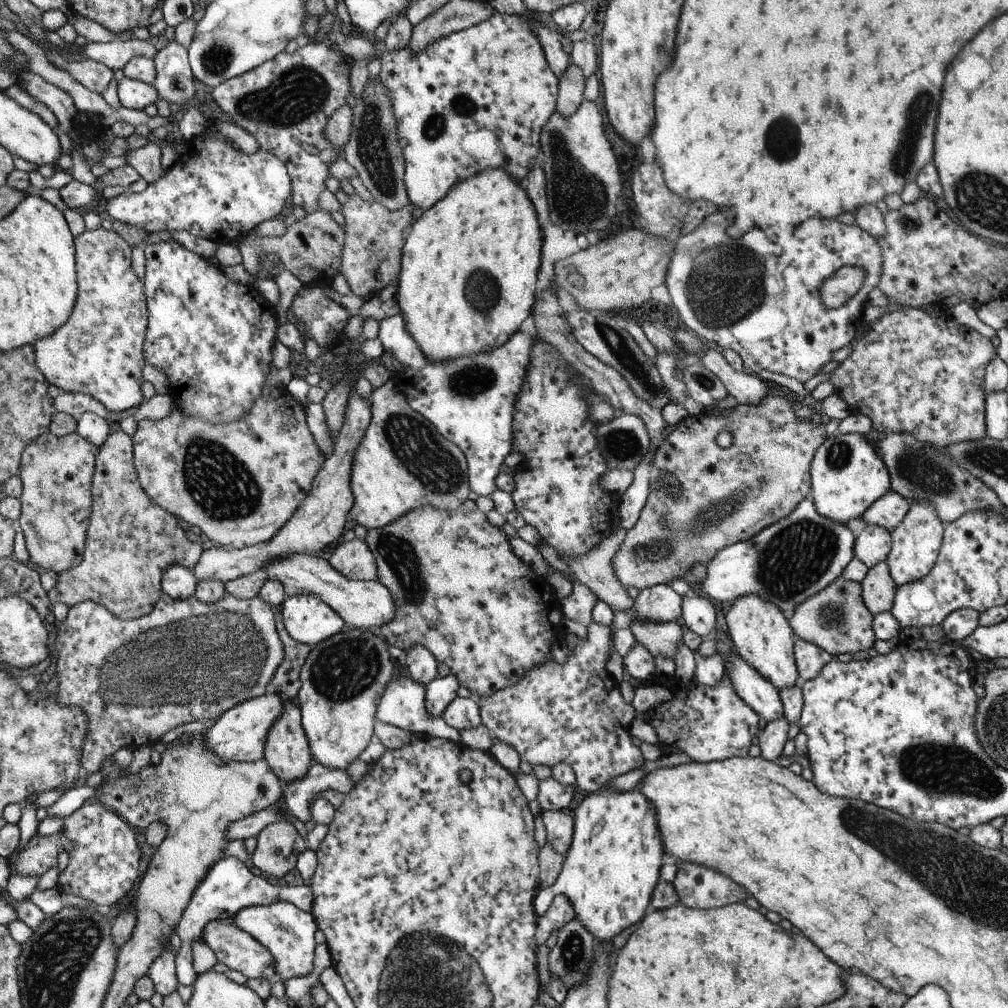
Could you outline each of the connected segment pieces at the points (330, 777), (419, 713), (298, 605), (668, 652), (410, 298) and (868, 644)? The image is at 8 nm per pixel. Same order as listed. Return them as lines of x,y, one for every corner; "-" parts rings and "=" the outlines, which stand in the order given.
314,763
306,772
305,778
284,784
284,803
292,815
306,823
312,820
310,800
314,796
320,796
322,792
330,789
346,795
352,790
355,782
345,770
334,770
=
398,664
398,674
394,674
394,679
386,684
384,697
377,707
377,720
390,724
406,732
415,733
422,736
444,738
448,742
461,742
461,732
449,726
440,716
430,714
427,707
428,690
424,683
416,682
412,675
409,675
407,668
=
302,594
285,596
280,618
294,640
310,646
339,634
345,622
328,603
=
640,620
632,624
632,634
636,642
646,646
650,650
652,657
662,656
662,658
676,658
676,646
680,648
683,641
685,628
680,621
672,622
652,622
652,620
=
490,168
484,172
478,172
473,178
466,178
466,180
458,182
446,194
445,198
442,198
437,205
432,206
429,210
424,210
422,216
413,222
414,226
408,228
410,238
405,238
404,253
401,256
401,274
397,286
396,302
401,315
405,316
410,334
425,352
426,358
430,358
432,362
442,362
442,360
452,360
452,358
497,350
498,346
509,342
510,338
520,331
522,322
531,316
530,310
534,304
534,292
536,292
536,280
538,280
536,272
540,266
541,220
538,219
537,208
534,207
534,202
530,199
524,183
518,181
508,170
502,170
502,168
=
840,576
824,590
808,598
793,610
789,624
795,637
845,659
861,657
874,647
877,639
873,632
873,618
874,615
864,605
861,584
845,580

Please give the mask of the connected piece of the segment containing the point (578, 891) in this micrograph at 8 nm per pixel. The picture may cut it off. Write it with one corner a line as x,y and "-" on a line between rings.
608,785
600,792
586,796
574,810
573,840
565,856
560,876
554,886
543,888
534,898
534,910
543,916
550,908
555,896
560,894
574,908
576,920
594,936
598,943
611,942
623,930
643,920
646,909
651,903
652,890
660,881
662,869
662,840
656,824
656,810
650,806
646,796
639,790
616,792

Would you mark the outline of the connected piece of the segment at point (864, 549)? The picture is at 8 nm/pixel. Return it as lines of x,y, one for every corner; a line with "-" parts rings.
874,524
857,528
854,552
868,569
885,561
891,548
892,536
888,529

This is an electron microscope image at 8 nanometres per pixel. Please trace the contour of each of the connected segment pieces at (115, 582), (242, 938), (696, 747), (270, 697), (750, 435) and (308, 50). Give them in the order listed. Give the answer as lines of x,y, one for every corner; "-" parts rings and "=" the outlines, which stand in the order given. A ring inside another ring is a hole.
122,430
99,448
100,455
96,460
96,473
93,475
93,515
90,522
90,546
86,545
86,558
82,558
79,566
66,570
60,575
58,584
47,592
48,599
54,607
58,602
66,606
81,605
82,602
94,600
104,603
116,618
131,620
149,614
157,605
158,582
164,580
164,572
175,563
194,570
196,562
204,556
202,546
194,544
186,538
180,526
174,526
174,516
164,507
158,506
150,499
141,486
133,460
133,439
=
211,921
206,924
203,942
214,952
218,963
224,964
228,969
241,972
248,979
262,979
273,982
277,976
277,966
274,963
272,952
262,946
252,934
240,930
234,924
222,924
220,921
=
724,670
722,680
714,686
704,686
693,677
688,684
682,682
665,683
674,696
668,702
656,704
646,714
646,724
650,724
658,734
657,750
661,755
684,753
698,763
726,760
733,757
749,757
750,746
760,730
758,714
746,704
736,692
=
265,693
263,696
242,702
229,709
216,724
205,732
206,746
222,761
255,762
265,758
265,746
268,744
269,731
284,713
284,700
278,694
=
770,384
767,387
768,394
766,394
766,398
756,406
754,406
754,404
737,405
735,408
732,408
732,412
728,412
726,416
714,416
713,414
708,414
706,411
696,416
688,415
678,422
676,424
676,430
672,430
672,432
666,436
666,439
656,447
653,458
653,469
662,470
664,476
668,476
668,474
674,476
676,482
668,482
668,484
662,482
656,490
650,492
650,495
647,497
646,505
640,514
640,518
638,518
638,522
627,532
624,542
622,542
620,546
620,550
618,550
616,556
612,558
612,568
614,568
616,578
618,578
622,587
626,589
632,587
642,591
646,588
657,586
658,584
665,584
670,582
670,580
680,578
689,579
691,577
689,571
694,564
698,563
705,566
714,558
714,554
722,550
722,548
753,538
758,532
765,530
768,526
787,518
802,500
807,499
811,489
810,466
816,450
818,450
827,439
826,430
817,419
802,420
802,418
798,418
798,416
794,414
790,401
795,400
801,403
800,397
788,391
785,391
786,396
784,396
782,392
778,395
774,390
771,390
-
726,428
728,428
730,434
732,434
732,444
722,448
717,442
717,437
718,434
720,434
720,430
726,430
=
310,42
292,54
284,51
273,60
258,66
257,69
250,70
241,77
222,82
217,89
212,90
212,98
222,108
222,112
234,124
238,124
240,128
250,132
258,140
261,150
272,152
285,163
289,176
293,179
292,206
304,208
307,214
320,210
318,198
324,192
324,188
327,188
324,186
324,182
328,176
331,176
330,164
332,164
332,160
340,157
340,152
336,152
334,145
325,138
325,129
329,119
344,104
347,104
346,100
350,96
348,76
351,75
353,64
354,60
332,50
328,42

